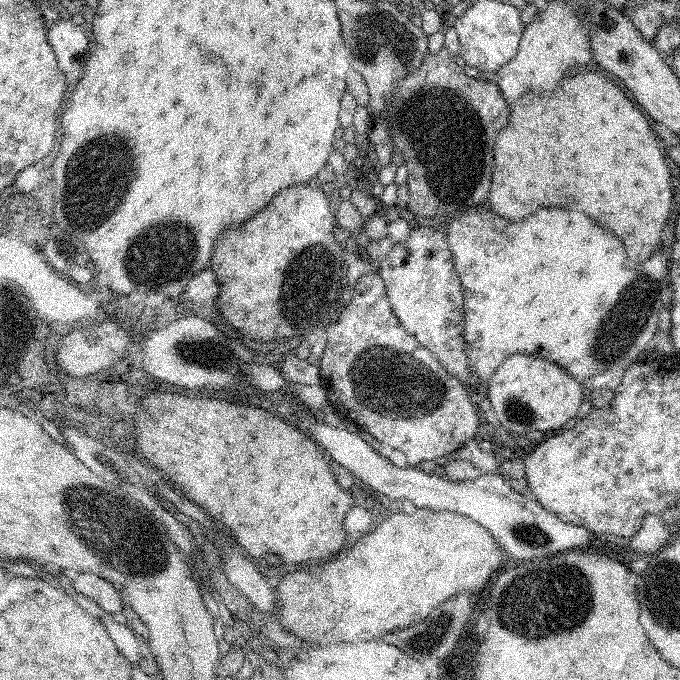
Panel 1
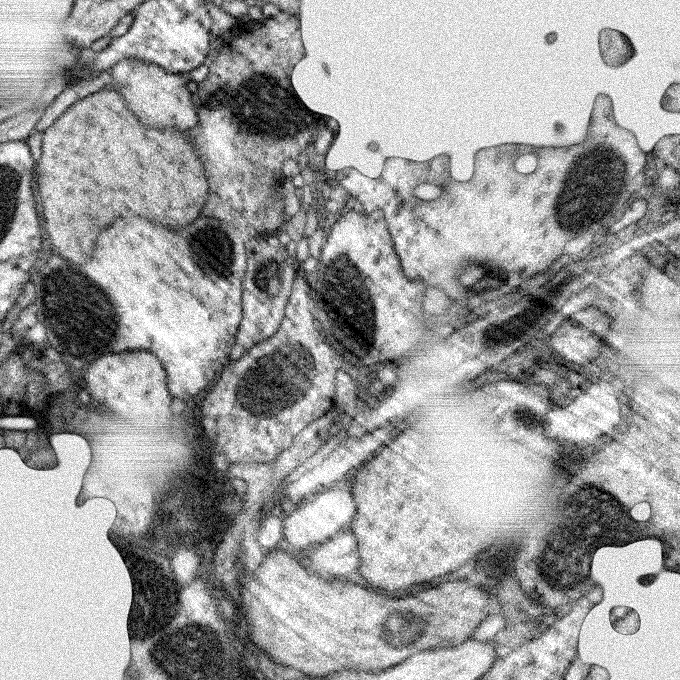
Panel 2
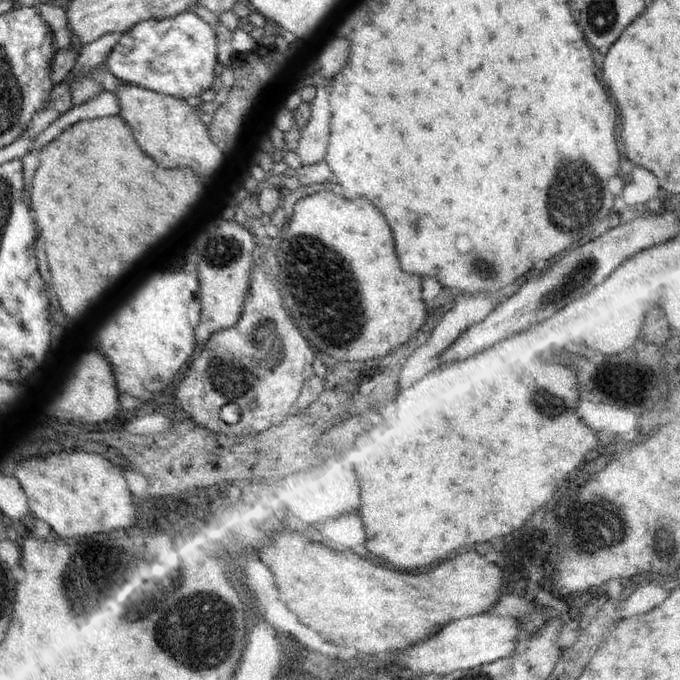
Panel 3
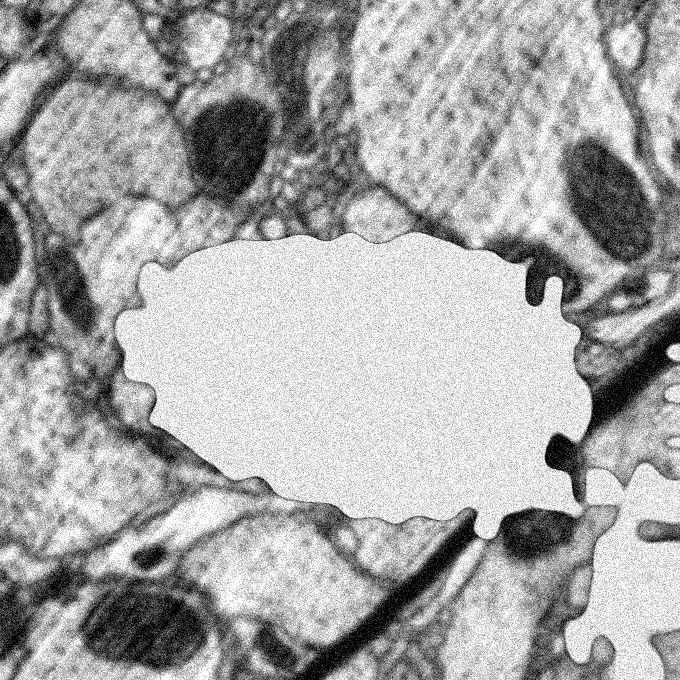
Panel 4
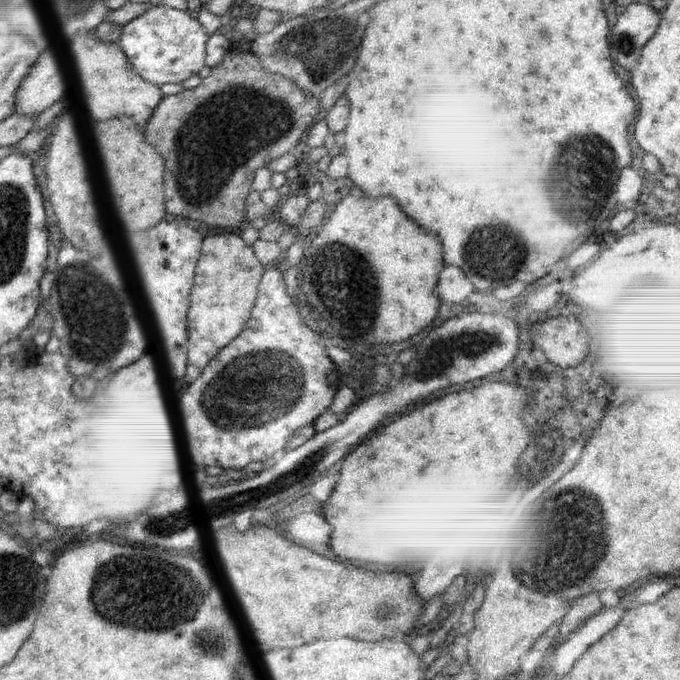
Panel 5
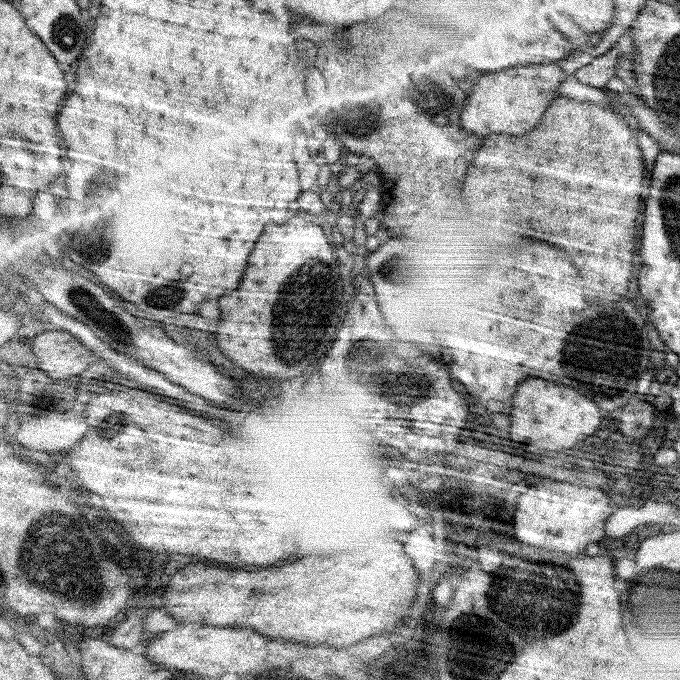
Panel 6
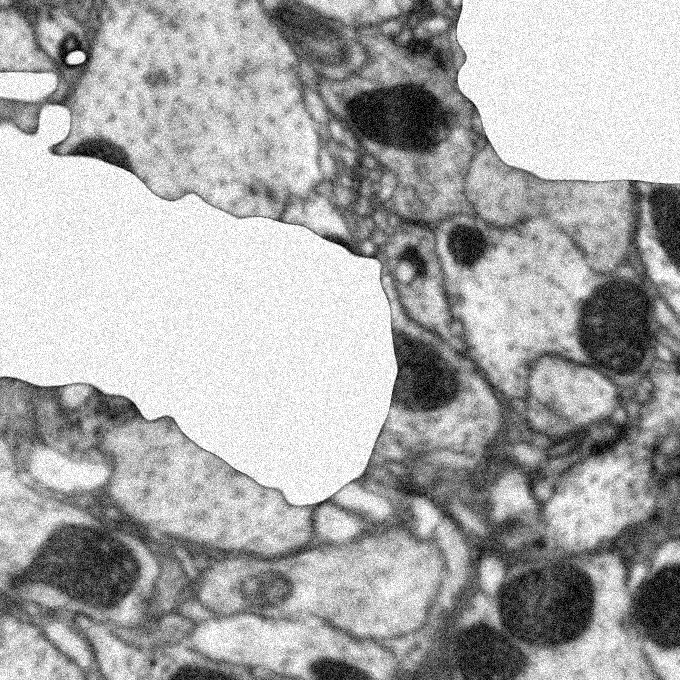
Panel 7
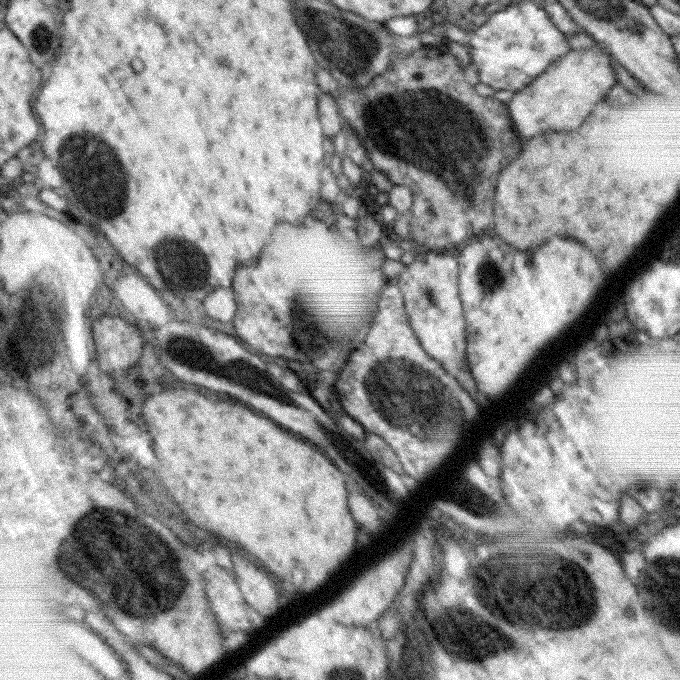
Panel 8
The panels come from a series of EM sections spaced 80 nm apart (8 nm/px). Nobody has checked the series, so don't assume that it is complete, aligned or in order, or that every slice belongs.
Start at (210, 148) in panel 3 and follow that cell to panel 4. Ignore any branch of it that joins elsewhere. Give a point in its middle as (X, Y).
(103, 36)

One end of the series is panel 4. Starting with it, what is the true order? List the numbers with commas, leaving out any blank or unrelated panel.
4, 1, 5, 8, 7, 2, 6, 3

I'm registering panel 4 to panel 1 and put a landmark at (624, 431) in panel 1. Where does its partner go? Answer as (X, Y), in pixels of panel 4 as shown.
(52, 433)

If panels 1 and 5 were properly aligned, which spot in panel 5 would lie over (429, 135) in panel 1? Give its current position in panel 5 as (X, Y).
(237, 142)

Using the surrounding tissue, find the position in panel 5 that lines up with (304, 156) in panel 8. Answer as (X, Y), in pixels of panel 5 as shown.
(363, 144)

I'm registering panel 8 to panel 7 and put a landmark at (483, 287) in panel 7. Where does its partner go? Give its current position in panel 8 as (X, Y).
(499, 325)

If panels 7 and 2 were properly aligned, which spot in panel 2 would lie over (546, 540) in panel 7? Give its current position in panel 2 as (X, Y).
(139, 529)

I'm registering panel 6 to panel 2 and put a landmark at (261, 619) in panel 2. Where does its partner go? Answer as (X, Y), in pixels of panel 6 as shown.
(409, 599)

